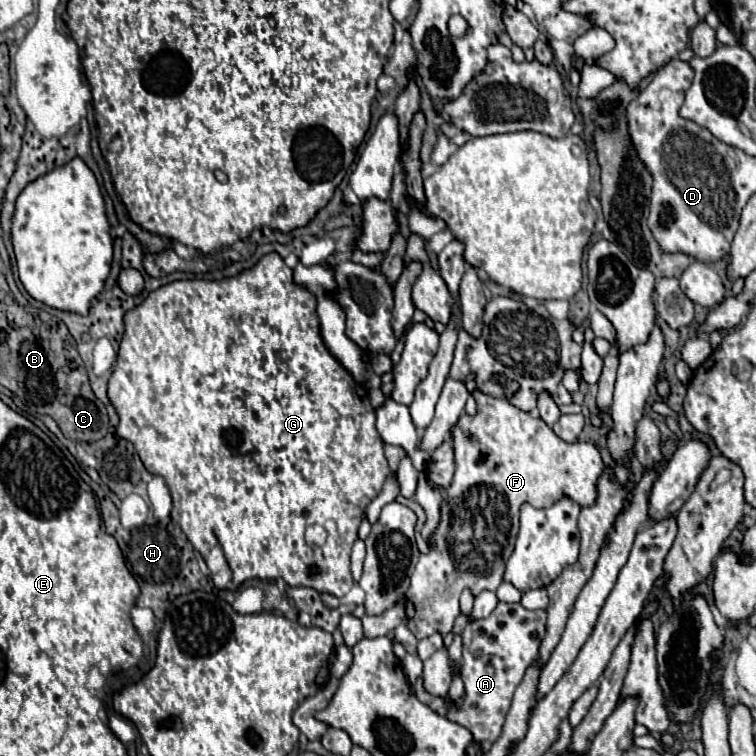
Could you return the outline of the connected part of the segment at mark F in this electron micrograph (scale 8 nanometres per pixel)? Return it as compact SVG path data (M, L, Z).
M494 375L492 379L504 387L504 397L492 397L476 389L474 399L478 413L460 415L460 419L452 427L456 471L450 487L446 489L448 499L442 503L440 523L432 533L430 551L426 555L420 555L420 561L412 575L412 583L402 599L406 609L406 625L416 639L424 639L434 633L446 637L452 631L452 625L460 615L458 599L464 589L470 589L472 595L498 589L504 577L506 563L514 553L514 543L520 529L520 507L524 503L542 509L554 505L562 495L568 495L570 499L586 507L596 499L596 479L604 471L598 449L592 443L582 441L566 443L538 415L512 405L510 397L520 389L516 381L506 379L504 375Z

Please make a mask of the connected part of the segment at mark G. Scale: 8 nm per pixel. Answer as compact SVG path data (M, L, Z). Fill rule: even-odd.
M278 253L264 255L252 269L246 269L234 277L220 281L184 279L162 285L152 291L138 307L124 315L124 337L118 351L118 361L108 381L108 397L120 417L118 435L134 443L144 467L152 475L162 475L172 493L172 521L182 527L194 549L206 559L212 579L218 589L238 589L246 579L278 579L282 577L292 587L312 587L318 593L330 593L344 597L354 585L350 573L350 551L358 539L358 525L364 517L368 503L382 491L386 477L390 475L388 461L384 457L384 443L376 431L376 415L368 399L368 391L354 381L354 377L338 363L338 359L326 349L320 323L316 315L314 295L294 285L292 269L282 261ZM308 525L322 525L328 539L322 547L310 547L304 541L304 529Z

